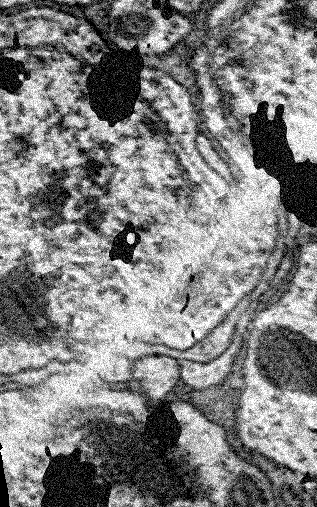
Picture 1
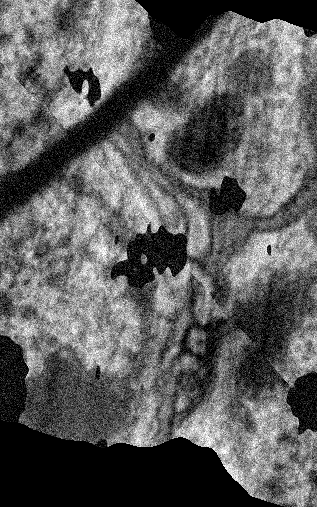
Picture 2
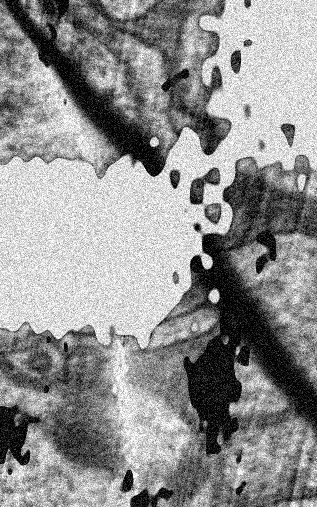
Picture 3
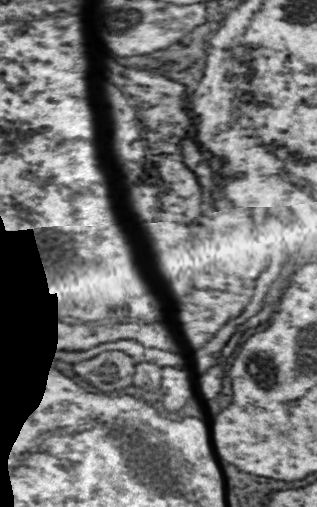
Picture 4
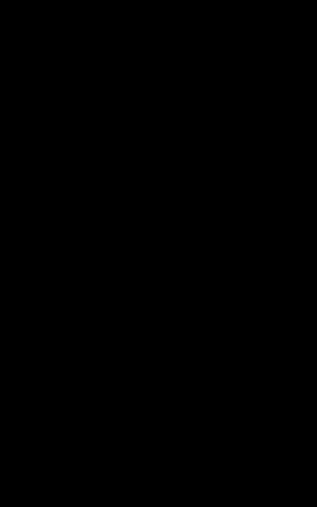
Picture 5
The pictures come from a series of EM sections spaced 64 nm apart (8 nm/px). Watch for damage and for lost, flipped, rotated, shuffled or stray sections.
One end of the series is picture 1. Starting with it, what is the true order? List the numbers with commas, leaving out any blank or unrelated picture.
1, 2, 4, 3

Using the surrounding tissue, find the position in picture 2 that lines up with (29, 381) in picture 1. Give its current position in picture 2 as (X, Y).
(165, 411)

